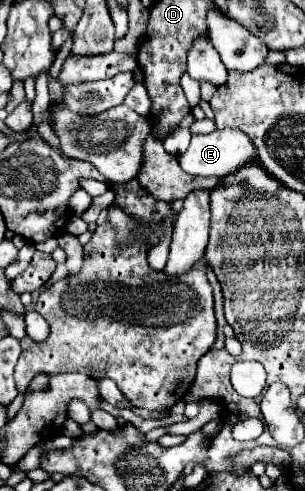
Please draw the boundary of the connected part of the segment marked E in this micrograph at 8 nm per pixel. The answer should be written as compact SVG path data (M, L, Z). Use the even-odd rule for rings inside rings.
M225 128L225 130L213 130L211 134L195 134L191 138L191 144L185 154L179 156L181 168L191 176L229 176L235 170L241 170L241 166L249 166L257 160L257 150L253 142L249 142L249 136L241 130Z

